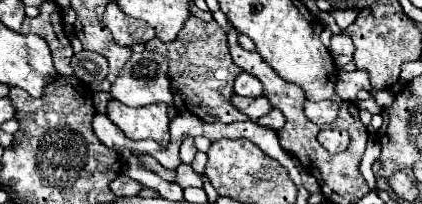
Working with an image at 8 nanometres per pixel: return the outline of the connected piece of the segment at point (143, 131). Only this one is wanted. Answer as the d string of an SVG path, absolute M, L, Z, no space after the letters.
M111 99L107 103L107 117L129 139L155 139L159 145L169 145L169 115L165 103L151 103L131 109Z

